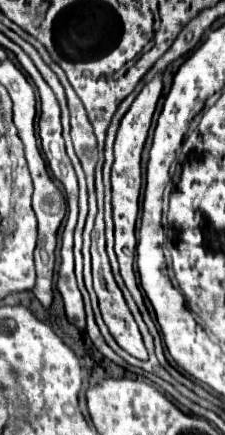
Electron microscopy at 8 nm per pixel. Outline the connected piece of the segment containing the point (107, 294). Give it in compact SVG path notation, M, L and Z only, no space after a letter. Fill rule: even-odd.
M92 251L92 275L104 323L108 325L116 343L132 357L148 357L139 327L110 271L106 251Z

